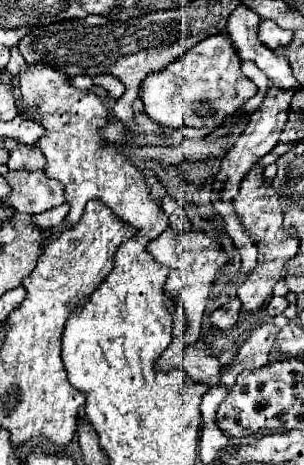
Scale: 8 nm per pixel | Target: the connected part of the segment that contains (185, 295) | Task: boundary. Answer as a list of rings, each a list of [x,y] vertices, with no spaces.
[[[171,226],[157,240],[151,240],[147,244],[147,252],[159,264],[165,264],[169,268],[165,290],[175,290],[181,306],[187,312],[189,326],[187,326],[185,334],[181,338],[173,338],[171,340],[169,348],[161,354],[159,364],[157,364],[159,370],[171,370],[171,368],[181,364],[183,348],[187,344],[193,344],[201,336],[201,320],[203,320],[203,310],[205,310],[205,304],[207,304],[207,296],[209,296],[209,290],[211,290],[213,280],[217,276],[217,270],[227,264],[227,254],[215,240],[211,240],[207,234],[203,234],[197,228],[193,228],[193,230],[189,230],[187,234],[181,236],[181,234],[175,234],[175,230]]]

